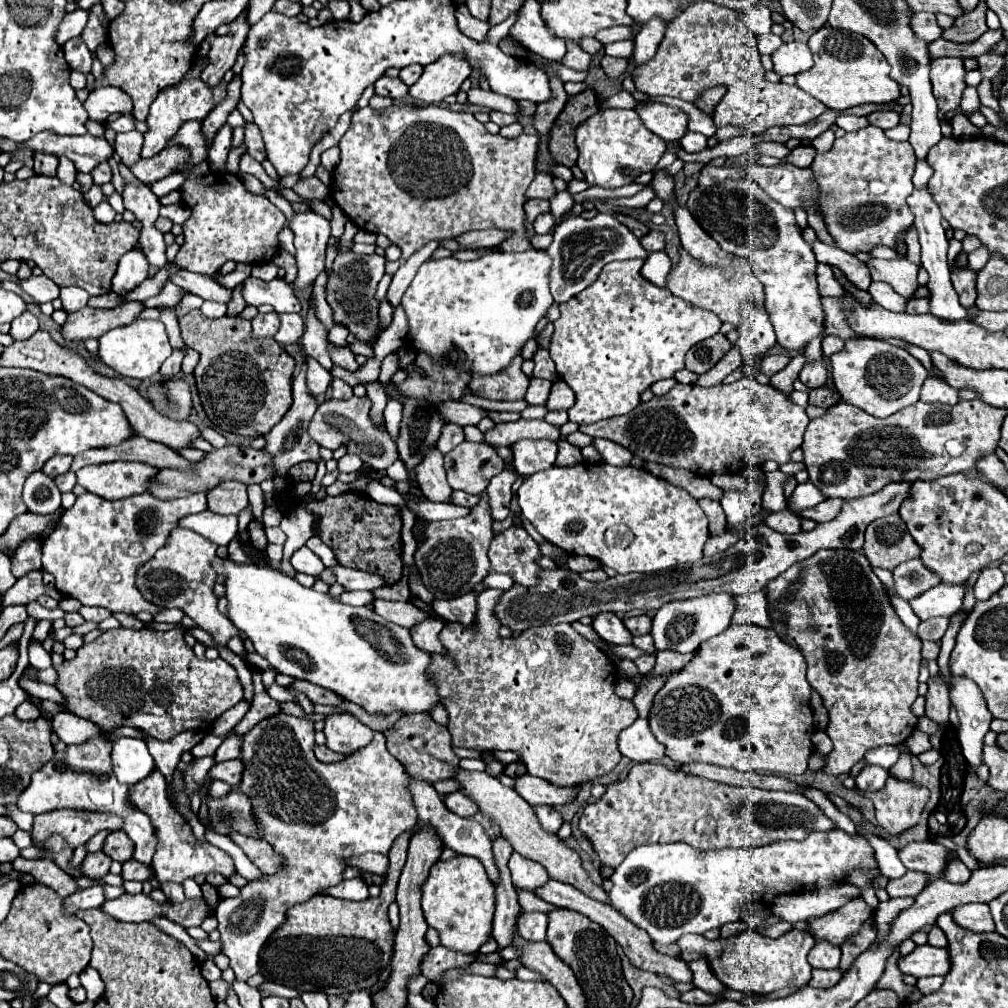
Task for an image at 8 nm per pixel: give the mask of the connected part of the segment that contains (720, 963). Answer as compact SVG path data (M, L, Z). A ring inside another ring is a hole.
M792 929L778 939L770 939L758 931L744 931L740 935L718 941L710 941L704 935L682 935L676 945L680 947L680 951L704 955L714 975L728 989L742 993L772 993L790 985L806 985L812 977L812 965L806 961L806 955L814 945L814 937L808 931Z

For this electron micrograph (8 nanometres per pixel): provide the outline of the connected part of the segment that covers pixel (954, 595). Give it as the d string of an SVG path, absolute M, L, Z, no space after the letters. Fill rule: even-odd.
M936 585L934 589L928 589L926 593L914 597L914 601L908 601L912 611L920 619L930 617L950 617L962 609L964 599L964 587L962 585Z

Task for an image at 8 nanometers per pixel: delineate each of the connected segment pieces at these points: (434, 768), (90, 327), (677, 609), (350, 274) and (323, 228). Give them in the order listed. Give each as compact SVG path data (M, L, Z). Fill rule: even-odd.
M412 713L404 715L390 729L384 732L387 749L400 761L406 765L406 771L412 777L436 783L442 779L452 777L454 769L458 767L458 757L452 751L450 745L450 733L444 725L436 723L430 713Z
M126 301L114 309L86 307L68 315L66 325L62 325L62 335L70 341L86 341L90 337L98 339L114 327L136 321L144 309L142 301Z
M708 593L702 597L686 599L686 601L670 601L660 607L654 615L652 625L652 639L656 649L672 649L678 653L692 653L698 645L714 635L720 635L732 621L736 611L736 597L732 593Z
M350 251L350 267L342 265L342 269L334 269L334 275L328 279L328 303L334 309L334 321L348 327L360 341L368 343L380 333L378 325L378 301L374 299L376 285L384 275L386 259L382 255L356 255Z
M314 211L296 213L290 223L296 245L298 275L292 283L294 291L306 291L316 277L325 271L326 243L330 239L330 221Z

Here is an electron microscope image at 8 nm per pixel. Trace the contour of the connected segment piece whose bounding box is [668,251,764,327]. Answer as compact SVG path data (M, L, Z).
M680 251L680 263L672 267L670 277L668 277L668 289L680 297L686 299L688 303L702 307L702 309L710 309L714 311L722 321L730 321L734 327L738 327L740 323L740 307L746 301L754 301L756 305L764 307L764 287L762 283L754 277L752 269L750 269L750 261L746 261L744 257L740 257L734 265L734 269L730 269L728 275L724 275L720 269L714 267L706 267L700 265L694 257L690 257L686 251Z

